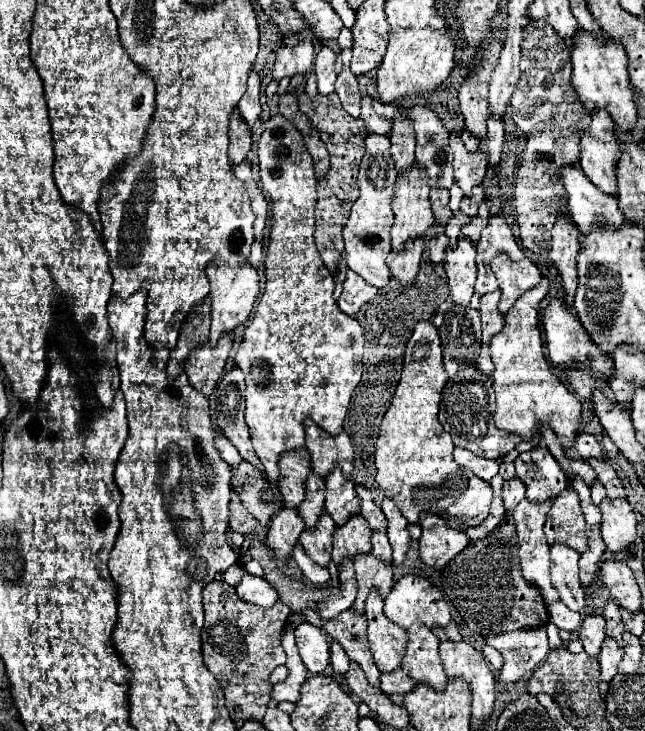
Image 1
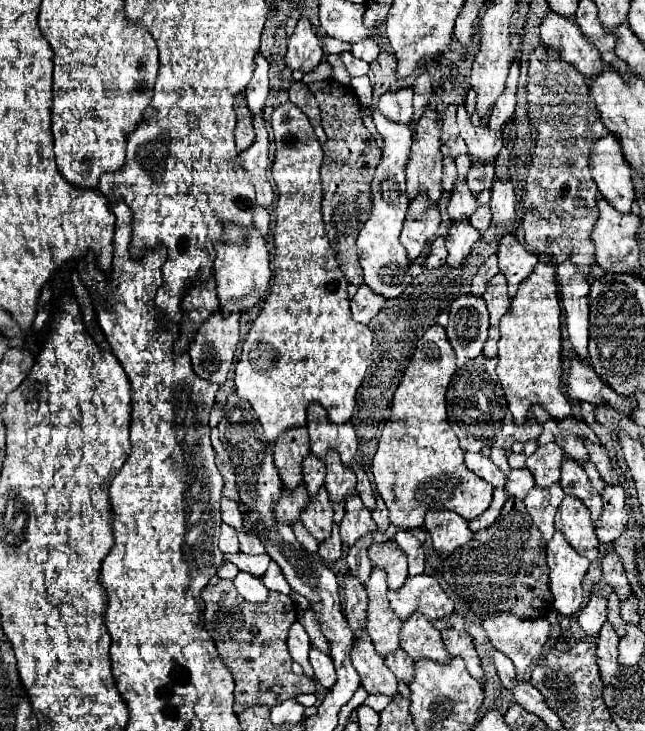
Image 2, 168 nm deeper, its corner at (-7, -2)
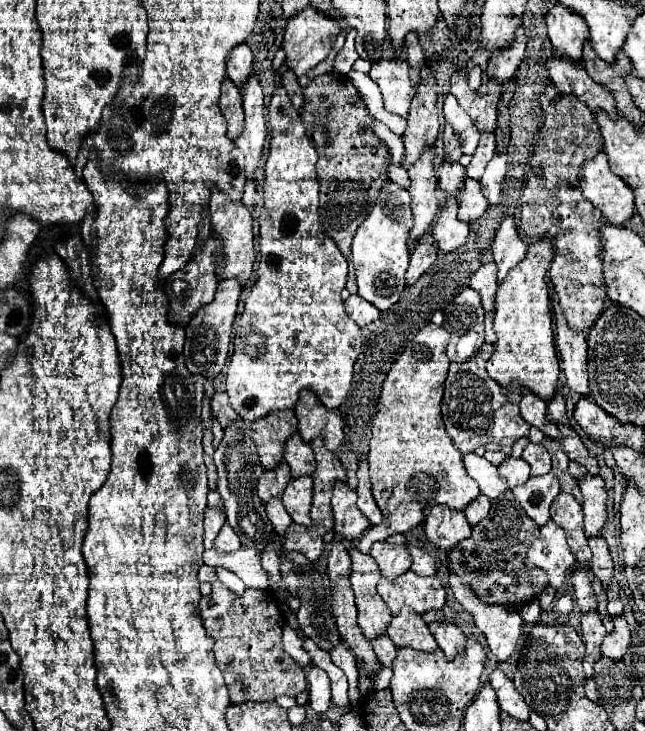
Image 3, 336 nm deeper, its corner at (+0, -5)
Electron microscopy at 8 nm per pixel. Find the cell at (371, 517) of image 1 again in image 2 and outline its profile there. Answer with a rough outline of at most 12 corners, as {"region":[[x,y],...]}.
{"region":[[357,468],[357,494],[373,508],[373,488],[363,468]]}

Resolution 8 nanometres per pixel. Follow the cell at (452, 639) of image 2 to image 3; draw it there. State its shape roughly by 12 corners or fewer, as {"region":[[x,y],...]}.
{"region":[[430,623],[448,659],[464,653],[466,637],[458,625]]}

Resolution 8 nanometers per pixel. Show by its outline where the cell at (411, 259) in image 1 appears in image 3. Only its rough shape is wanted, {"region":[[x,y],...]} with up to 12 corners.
{"region":[[434,149],[410,167],[414,227],[408,245],[438,213]]}

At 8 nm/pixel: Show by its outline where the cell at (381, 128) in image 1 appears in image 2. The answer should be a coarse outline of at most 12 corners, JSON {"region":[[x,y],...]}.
{"region":[[413,88],[379,98],[377,108],[393,122],[413,120]]}

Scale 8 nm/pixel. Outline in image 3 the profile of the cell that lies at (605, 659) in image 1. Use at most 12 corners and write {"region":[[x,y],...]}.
{"region":[[596,611],[582,615],[586,645],[584,673],[594,677],[594,663],[602,657],[600,645],[606,627]]}

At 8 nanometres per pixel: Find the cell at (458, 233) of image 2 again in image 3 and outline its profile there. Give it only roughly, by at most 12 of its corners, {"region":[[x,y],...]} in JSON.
{"region":[[446,199],[432,229],[438,249],[452,253],[470,233],[462,223],[458,203]]}

